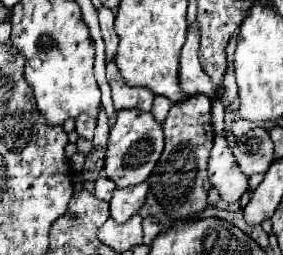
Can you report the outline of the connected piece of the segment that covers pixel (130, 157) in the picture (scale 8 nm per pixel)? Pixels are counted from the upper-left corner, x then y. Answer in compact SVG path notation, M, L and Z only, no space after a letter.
M136 109L118 111L116 123L110 131L106 157L104 157L106 177L112 179L116 187L130 187L130 185L144 183L150 177L154 165L158 163L162 149L164 149L162 125L156 123L152 113L136 113Z

